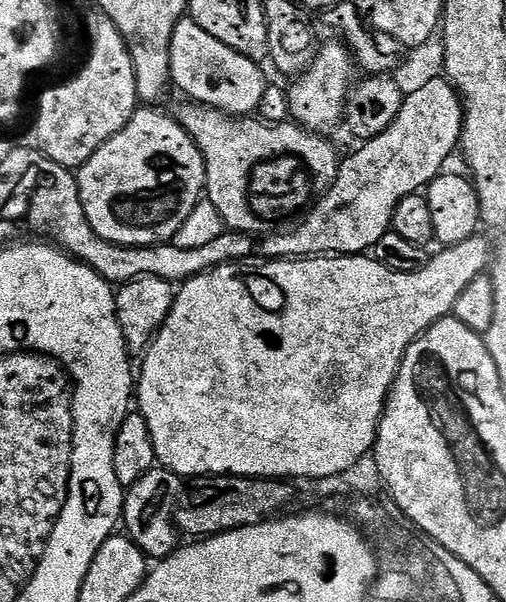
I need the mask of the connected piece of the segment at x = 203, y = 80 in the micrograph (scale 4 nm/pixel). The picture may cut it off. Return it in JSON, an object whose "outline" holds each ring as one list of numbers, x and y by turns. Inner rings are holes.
{"outline":[[184,19,172,35,170,48,170,75,175,86,183,89,189,100,231,115,250,115,258,108,268,86,262,74,263,66,250,57,232,51,220,39,212,39,204,27]]}

